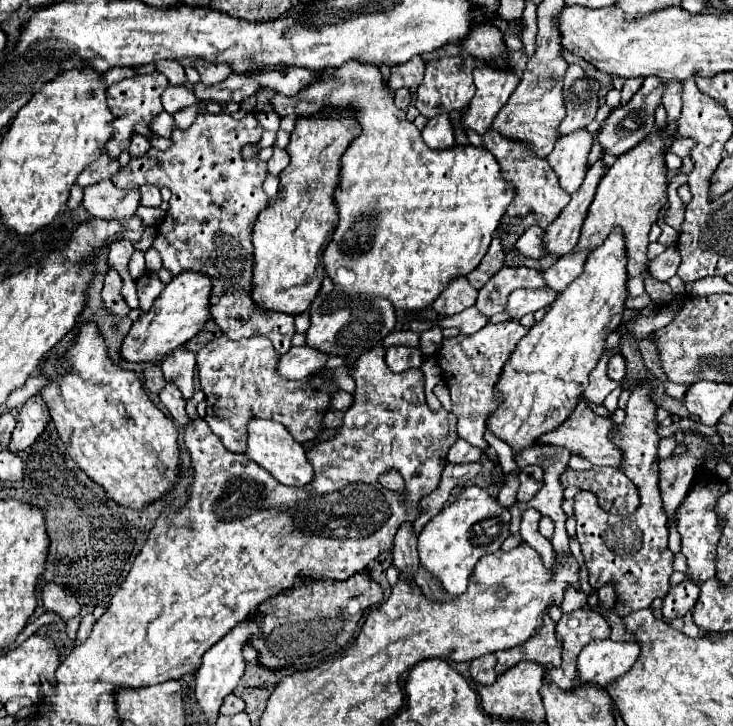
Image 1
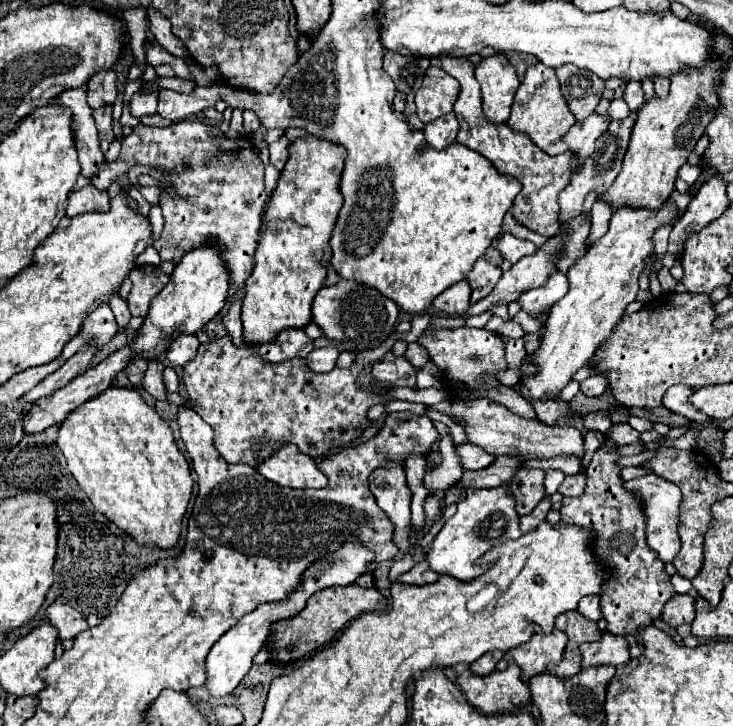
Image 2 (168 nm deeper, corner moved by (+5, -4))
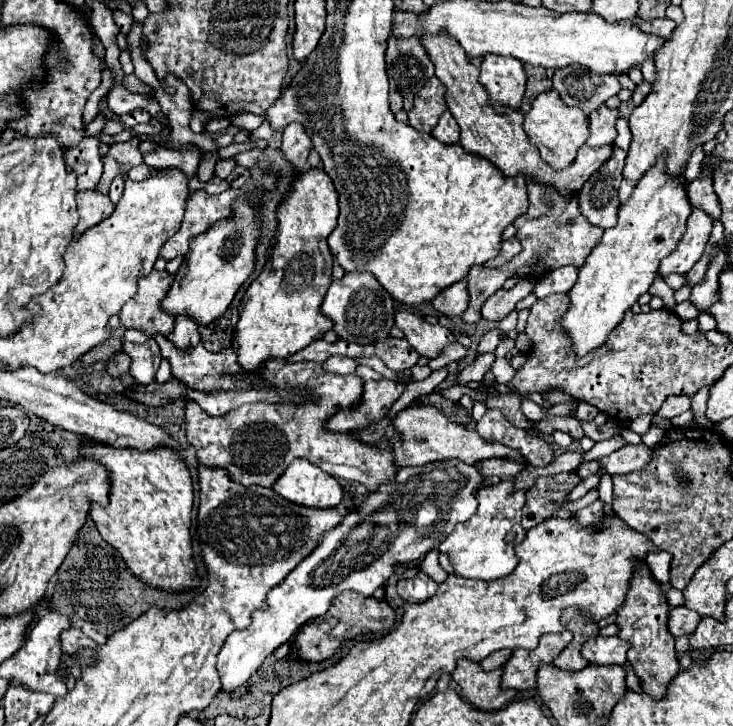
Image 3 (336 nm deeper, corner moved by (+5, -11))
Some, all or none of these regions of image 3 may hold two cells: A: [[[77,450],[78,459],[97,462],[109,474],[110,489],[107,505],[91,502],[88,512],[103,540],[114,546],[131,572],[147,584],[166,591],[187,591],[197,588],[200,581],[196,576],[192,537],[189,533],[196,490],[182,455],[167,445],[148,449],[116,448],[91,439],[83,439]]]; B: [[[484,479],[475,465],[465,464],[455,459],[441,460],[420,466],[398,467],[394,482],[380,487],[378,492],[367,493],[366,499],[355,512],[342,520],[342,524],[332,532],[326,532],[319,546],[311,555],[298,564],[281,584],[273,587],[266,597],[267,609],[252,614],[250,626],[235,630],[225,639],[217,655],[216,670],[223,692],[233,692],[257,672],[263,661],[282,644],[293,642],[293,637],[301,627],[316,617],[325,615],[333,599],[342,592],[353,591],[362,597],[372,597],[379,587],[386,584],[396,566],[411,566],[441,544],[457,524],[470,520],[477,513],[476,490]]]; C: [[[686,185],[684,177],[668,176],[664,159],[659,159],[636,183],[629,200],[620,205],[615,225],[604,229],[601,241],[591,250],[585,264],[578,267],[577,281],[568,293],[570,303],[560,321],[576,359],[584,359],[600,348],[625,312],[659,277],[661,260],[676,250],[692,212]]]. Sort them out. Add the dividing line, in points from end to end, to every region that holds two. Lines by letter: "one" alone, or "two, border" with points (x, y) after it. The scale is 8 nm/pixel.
A: one
B: one
C: one

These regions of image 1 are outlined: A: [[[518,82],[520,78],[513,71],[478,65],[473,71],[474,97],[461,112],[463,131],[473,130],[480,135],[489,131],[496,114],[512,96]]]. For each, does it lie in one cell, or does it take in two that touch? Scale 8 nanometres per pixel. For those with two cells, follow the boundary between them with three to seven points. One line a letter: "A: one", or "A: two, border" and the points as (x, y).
A: one

